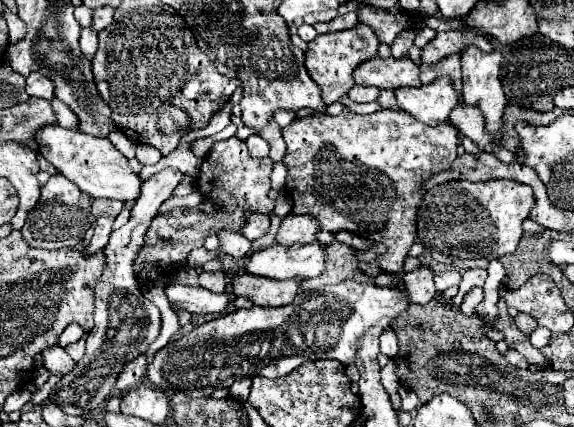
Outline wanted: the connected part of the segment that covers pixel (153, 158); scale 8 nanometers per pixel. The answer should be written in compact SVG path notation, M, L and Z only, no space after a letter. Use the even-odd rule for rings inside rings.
M137 146L135 158L137 158L143 166L147 166L147 164L159 162L159 160L163 158L163 154L161 154L157 148L153 148L153 146Z

